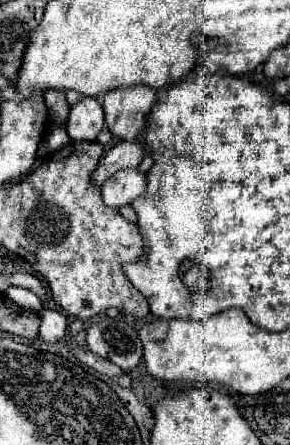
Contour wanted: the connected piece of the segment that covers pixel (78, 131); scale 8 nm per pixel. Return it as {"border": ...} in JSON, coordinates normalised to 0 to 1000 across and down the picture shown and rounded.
{"border":[[[286,218],[266,236],[245,240],[224,290],[252,317],[328,317],[355,281],[362,258],[348,231],[321,218]]]}

